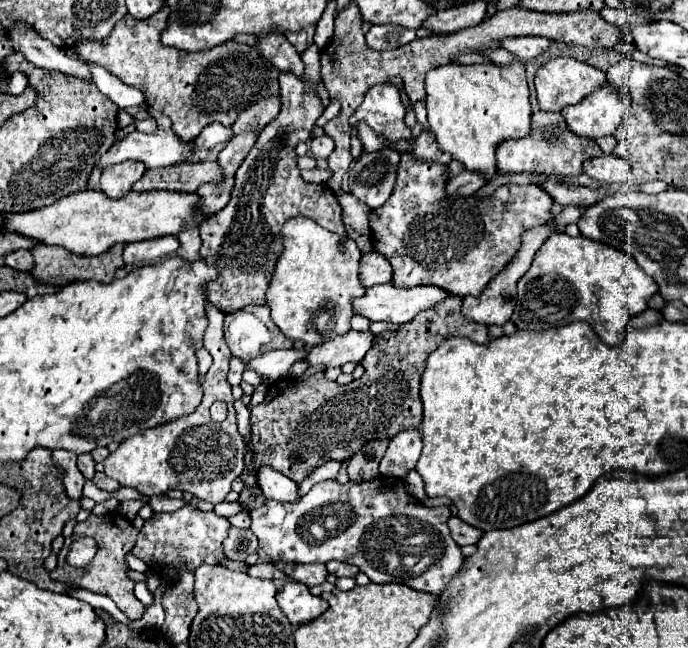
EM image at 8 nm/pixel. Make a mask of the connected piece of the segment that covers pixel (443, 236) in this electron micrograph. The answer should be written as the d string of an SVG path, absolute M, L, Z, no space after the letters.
M410 150L400 152L400 162L396 170L396 186L388 202L370 212L370 230L372 230L372 246L376 252L384 254L392 268L394 278L392 284L400 288L410 288L418 284L432 284L446 290L452 296L476 296L482 294L486 284L512 260L512 256L520 248L520 236L524 230L548 222L552 218L550 206L552 198L534 184L504 184L494 190L492 196L480 198L472 196L456 196L446 192L448 184L448 166L438 162L424 162L414 158Z

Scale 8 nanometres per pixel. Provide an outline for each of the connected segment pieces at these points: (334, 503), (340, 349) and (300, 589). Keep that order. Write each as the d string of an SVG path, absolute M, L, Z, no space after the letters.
M378 476L368 482L346 482L346 484L340 484L336 480L318 482L298 502L282 504L266 500L260 508L254 508L250 512L250 518L252 518L252 532L258 536L260 548L272 560L284 560L296 564L340 560L358 566L360 572L364 572L376 584L396 582L420 592L440 594L464 562L464 556L456 546L456 542L452 542L446 524L450 518L450 508L424 506L406 492L404 480L400 478Z
M348 330L342 336L336 336L320 346L314 346L308 352L308 364L316 366L342 366L346 362L354 362L358 364L366 352L372 348L372 340L374 334L370 330L358 332L358 330Z
M286 582L284 588L276 594L276 600L292 626L306 624L324 614L328 608L320 596L312 596L310 590L298 582Z

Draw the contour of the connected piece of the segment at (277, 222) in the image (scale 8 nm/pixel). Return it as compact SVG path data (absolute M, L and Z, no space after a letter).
M308 46L300 56L306 66L304 82L292 74L280 74L280 114L260 132L254 148L238 168L236 186L228 206L200 226L200 256L210 266L216 266L216 272L220 274L214 282L206 282L206 294L208 300L224 312L236 312L248 304L266 304L264 294L282 252L280 228L286 220L306 216L334 234L346 234L336 194L330 194L326 184L304 182L296 166L296 144L310 138L310 132L322 114L322 102L316 94L316 86L322 80L318 46Z

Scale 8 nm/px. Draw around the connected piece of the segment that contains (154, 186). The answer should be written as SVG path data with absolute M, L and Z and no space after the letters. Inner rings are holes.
M184 162L180 166L146 170L144 178L134 184L136 192L170 190L170 192L196 192L202 184L218 184L224 174L216 162Z

